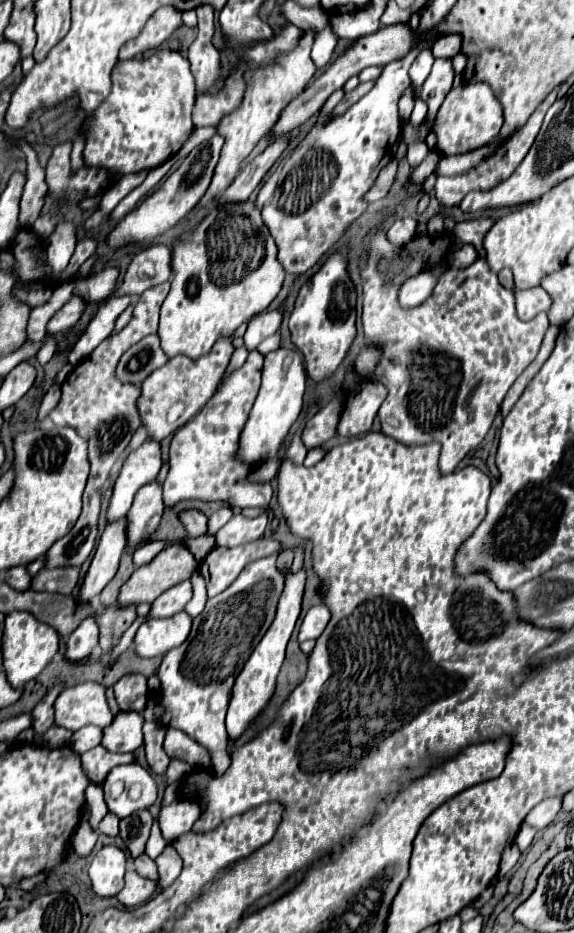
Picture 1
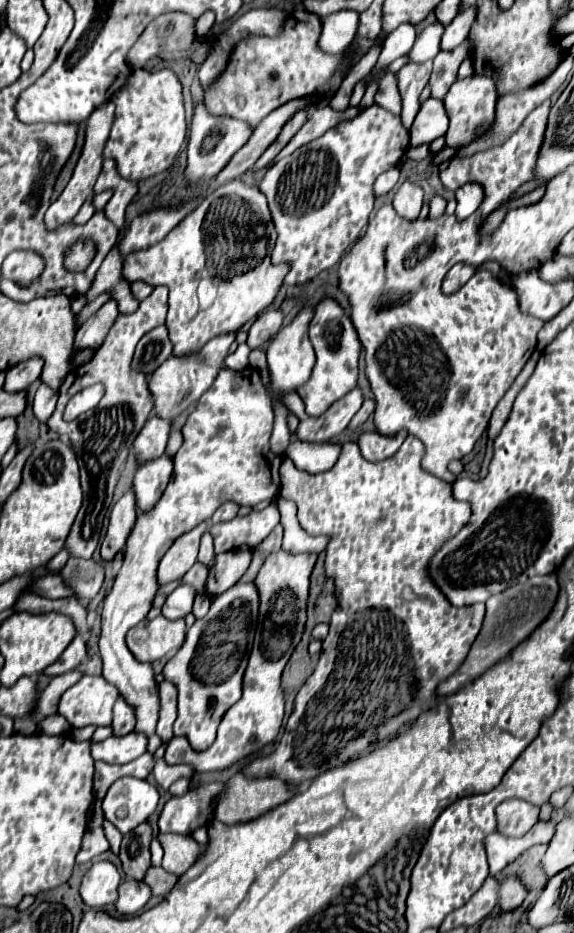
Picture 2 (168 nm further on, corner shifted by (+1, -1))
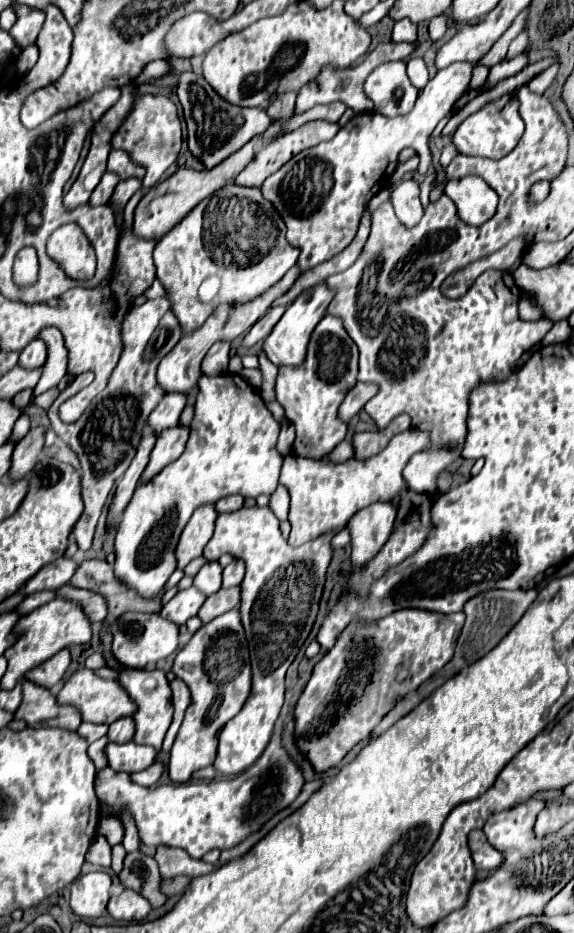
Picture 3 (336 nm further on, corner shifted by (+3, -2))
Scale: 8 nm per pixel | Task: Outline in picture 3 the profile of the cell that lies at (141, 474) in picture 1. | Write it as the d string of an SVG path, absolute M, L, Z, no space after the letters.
M168 392L160 400L160 404L156 406L156 410L150 414L148 424L152 428L156 428L156 432L160 432L164 428L170 428L170 426L176 426L178 418L180 418L180 412L182 412L184 406L186 406L186 394Z

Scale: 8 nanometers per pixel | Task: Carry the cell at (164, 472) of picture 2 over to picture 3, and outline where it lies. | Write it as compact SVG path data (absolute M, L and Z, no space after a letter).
M176 424L174 428L166 428L166 430L162 430L158 434L156 446L154 446L150 462L148 462L148 468L144 470L144 476L140 478L140 482L150 480L152 476L156 476L156 472L160 472L160 468L170 464L172 460L176 460L184 452L184 446L186 446L186 440L188 440L188 432L190 432L188 426Z

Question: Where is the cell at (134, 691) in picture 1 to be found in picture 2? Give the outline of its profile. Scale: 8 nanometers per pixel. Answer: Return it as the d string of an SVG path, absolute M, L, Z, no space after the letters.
M120 695L116 705L114 705L114 721L112 721L114 735L126 735L126 733L130 733L134 729L134 725L136 725L136 711Z

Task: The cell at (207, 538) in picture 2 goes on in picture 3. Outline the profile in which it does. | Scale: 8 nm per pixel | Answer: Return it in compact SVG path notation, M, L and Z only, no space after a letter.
M206 562L204 568L196 574L194 586L200 588L200 592L204 592L206 596L216 594L222 586L222 568L220 568L220 564L218 562Z

